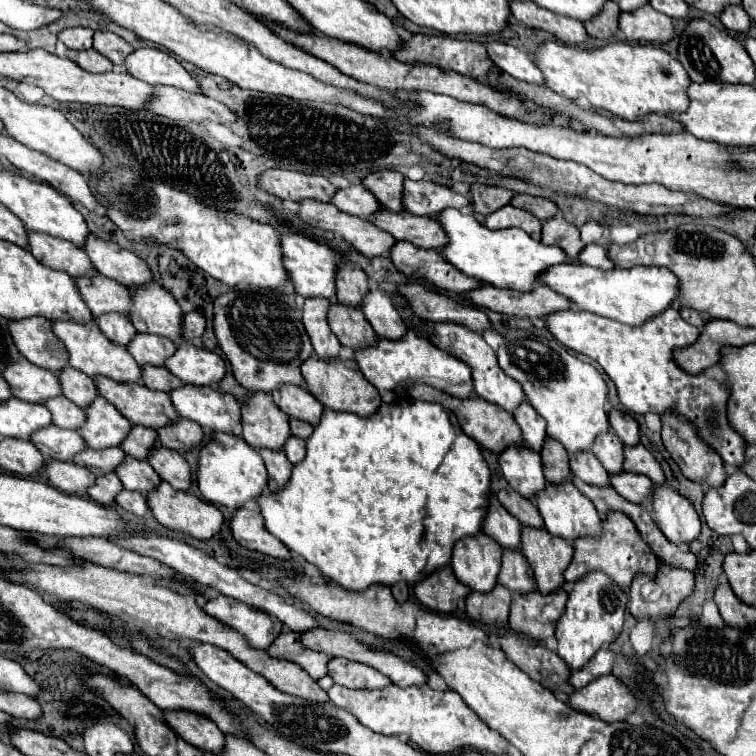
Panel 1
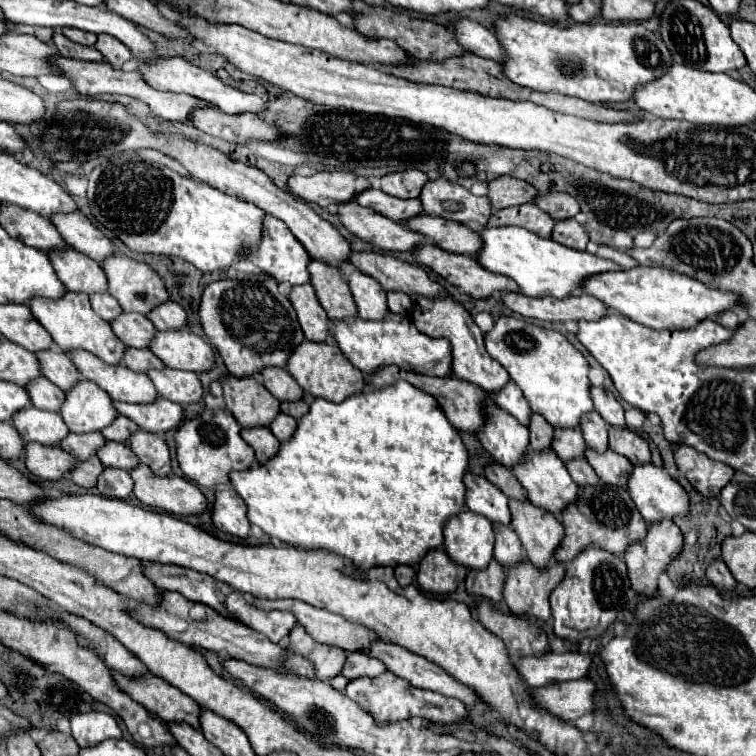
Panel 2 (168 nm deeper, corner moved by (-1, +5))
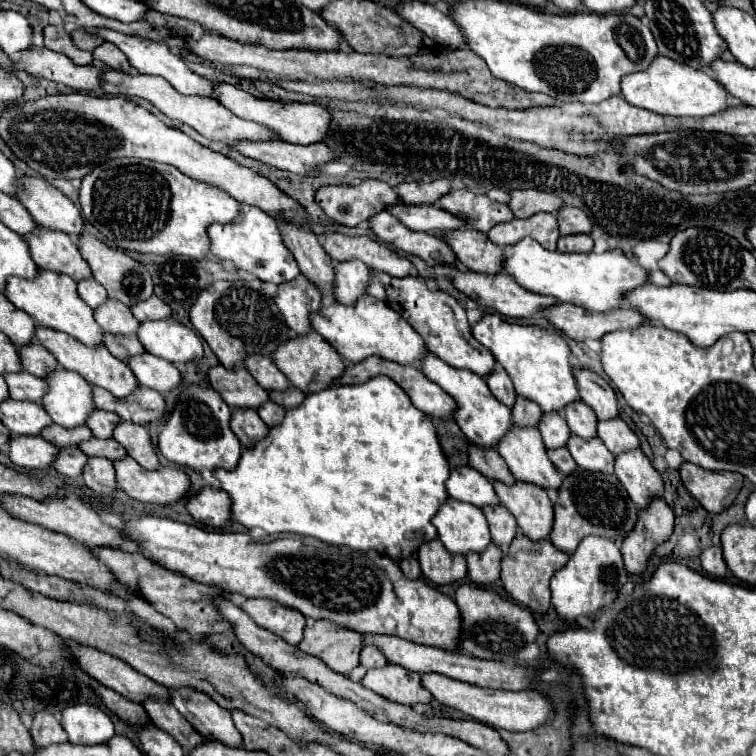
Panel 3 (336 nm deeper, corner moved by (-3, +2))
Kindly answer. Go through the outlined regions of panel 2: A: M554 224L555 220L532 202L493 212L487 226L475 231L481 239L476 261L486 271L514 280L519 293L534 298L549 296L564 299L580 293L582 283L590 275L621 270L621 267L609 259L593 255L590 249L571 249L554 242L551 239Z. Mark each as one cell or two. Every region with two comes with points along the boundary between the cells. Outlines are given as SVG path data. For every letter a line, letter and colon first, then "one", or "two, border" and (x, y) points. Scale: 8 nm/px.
A: two, border (487, 226), (514, 224), (528, 228), (542, 237), (550, 238)

